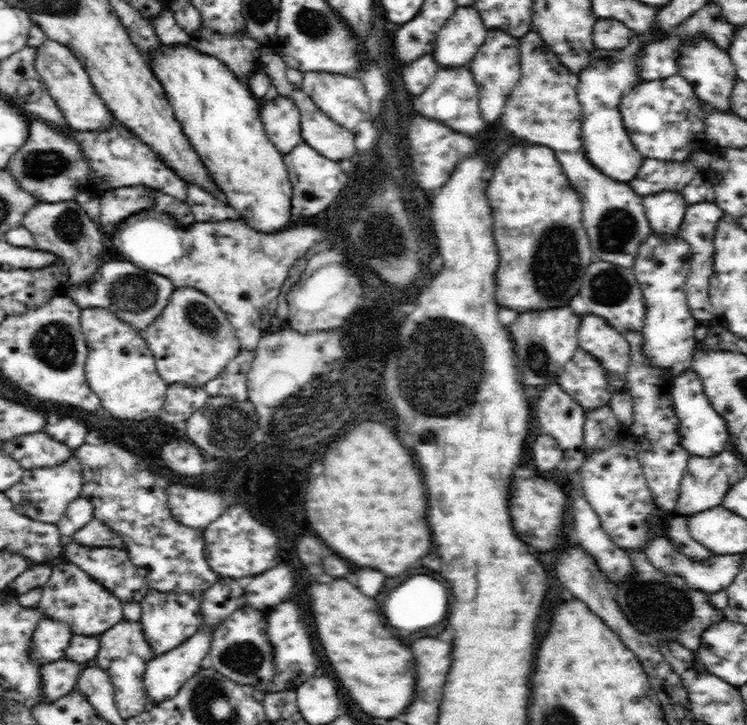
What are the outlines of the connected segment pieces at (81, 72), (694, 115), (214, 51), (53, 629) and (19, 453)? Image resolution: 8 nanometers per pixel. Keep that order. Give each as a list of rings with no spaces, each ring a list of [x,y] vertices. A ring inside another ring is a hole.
[[[46,39],[37,47],[34,62],[34,69],[40,75],[43,88],[52,95],[53,102],[60,107],[61,114],[74,132],[104,132],[105,129],[119,124],[108,110],[104,99],[96,92],[84,65],[70,49]]]
[[[674,75],[663,80],[644,81],[620,100],[620,113],[632,145],[644,158],[686,160],[705,143],[706,113],[692,84]]]
[[[201,27],[200,30],[190,34],[190,46],[202,53],[210,53],[232,70],[240,79],[254,75],[252,70],[258,64],[258,54],[260,54],[260,42],[254,42],[255,38],[236,38],[230,40],[226,36],[236,36],[236,34],[218,34],[210,28]]]
[[[52,618],[39,620],[30,648],[30,659],[43,665],[56,662],[63,658],[63,652],[71,646],[75,632],[64,621]]]
[[[42,431],[25,433],[24,436],[4,441],[1,443],[1,450],[16,459],[23,469],[52,468],[74,455],[66,444]]]

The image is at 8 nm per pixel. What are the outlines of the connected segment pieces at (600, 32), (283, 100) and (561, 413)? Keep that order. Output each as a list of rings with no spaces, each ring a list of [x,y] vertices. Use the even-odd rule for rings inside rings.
[[[613,19],[598,20],[592,32],[592,43],[600,50],[616,51],[631,44],[631,29]]]
[[[278,96],[262,102],[260,116],[272,145],[284,156],[303,142],[299,107],[292,97]]]
[[[550,384],[540,392],[540,396],[536,400],[536,406],[534,406],[534,412],[536,412],[536,418],[540,420],[542,433],[553,436],[562,449],[560,464],[570,465],[574,467],[573,470],[579,468],[587,455],[583,443],[583,424],[587,409],[582,408],[572,396],[562,392],[558,384]]]

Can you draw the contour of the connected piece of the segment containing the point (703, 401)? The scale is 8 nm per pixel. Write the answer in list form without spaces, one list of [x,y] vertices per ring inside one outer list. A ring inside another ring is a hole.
[[[686,369],[672,380],[672,406],[679,419],[678,436],[680,445],[686,449],[688,456],[710,457],[723,451],[729,444],[726,421],[712,408],[706,395],[702,380],[694,369]]]

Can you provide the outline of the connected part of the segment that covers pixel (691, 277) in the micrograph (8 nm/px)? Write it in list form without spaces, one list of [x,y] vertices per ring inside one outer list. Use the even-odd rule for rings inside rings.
[[[704,201],[688,206],[683,222],[680,224],[680,236],[691,245],[691,267],[685,280],[687,304],[697,322],[704,323],[705,326],[708,326],[708,322],[716,322],[709,299],[709,280],[715,258],[713,233],[716,232],[717,222],[725,215],[715,202]]]

